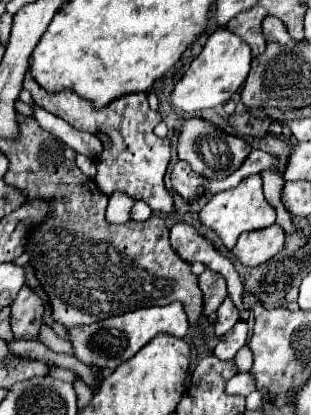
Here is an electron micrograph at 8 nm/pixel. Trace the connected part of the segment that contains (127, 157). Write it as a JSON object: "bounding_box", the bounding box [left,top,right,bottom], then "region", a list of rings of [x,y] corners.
{"bounding_box":[24,69,176,215],"region":[[[30,69],[24,75],[24,89],[30,91],[34,103],[40,103],[40,107],[46,107],[46,111],[66,119],[72,127],[94,133],[104,143],[104,153],[96,159],[98,173],[94,179],[102,193],[112,195],[114,191],[124,191],[134,199],[142,199],[154,211],[172,215],[176,213],[174,199],[170,191],[164,187],[164,173],[170,163],[170,141],[154,135],[152,129],[162,121],[162,117],[150,111],[146,93],[128,93],[98,109],[94,103],[82,99],[74,91],[64,89],[58,93],[50,93],[42,89],[32,77]]]}

